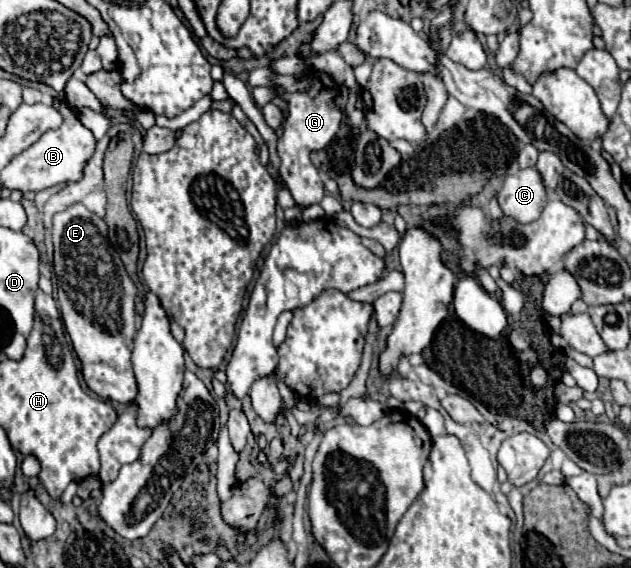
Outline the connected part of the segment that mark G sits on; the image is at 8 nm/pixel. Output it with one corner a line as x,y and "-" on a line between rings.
315,73
313,79
315,79
315,85
311,85
307,91
301,91
301,93
289,93
283,87
277,87
279,95
283,99
287,99
287,103
289,103
287,123
285,123
283,135
277,141
277,151
281,157
279,173
281,173
287,189
291,191
297,207
309,207
313,203
321,203
325,189
323,189
317,167
313,167
313,163
309,159
309,153
313,149
327,147
327,143
335,137
335,133
339,131
343,117
345,117
333,101
339,91
337,83
333,83
331,77
327,77
323,73

